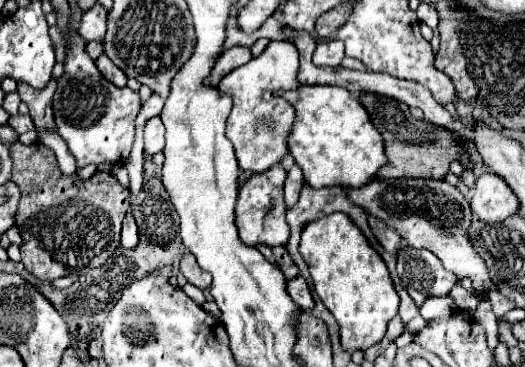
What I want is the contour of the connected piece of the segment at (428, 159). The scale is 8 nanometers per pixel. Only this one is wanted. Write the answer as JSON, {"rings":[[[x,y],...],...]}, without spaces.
{"rings":[[[362,95],[362,105],[370,113],[370,119],[374,127],[384,137],[384,147],[388,155],[388,165],[380,169],[376,177],[390,179],[390,177],[432,177],[432,179],[444,179],[448,173],[448,167],[452,161],[460,161],[464,169],[468,169],[468,161],[472,159],[470,149],[476,149],[474,141],[460,141],[456,133],[450,129],[438,129],[438,125],[426,125],[420,119],[414,119],[408,111],[408,107],[396,99],[388,97],[376,97],[376,95]]]}

